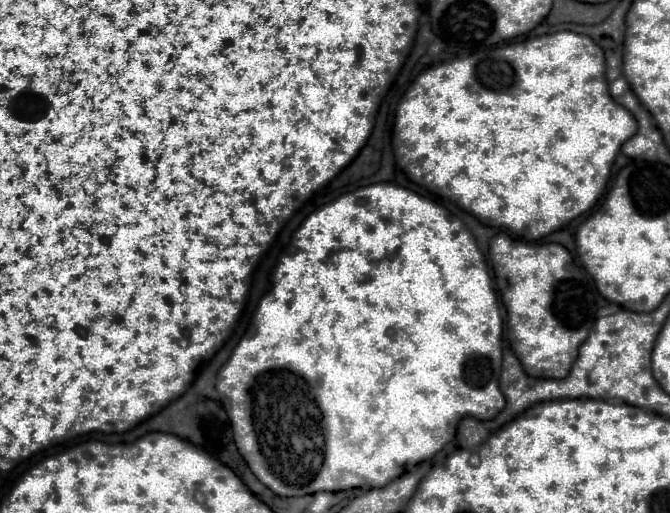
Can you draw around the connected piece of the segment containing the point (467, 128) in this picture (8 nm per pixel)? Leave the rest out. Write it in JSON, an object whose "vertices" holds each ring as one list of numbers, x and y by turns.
{"vertices":[[558,31,552,35,524,39,512,45,508,43,500,47,490,47,486,51,474,53,464,59,440,61,438,65,428,67,424,73,420,73,412,81,412,85,406,89,396,109,392,147,394,147,396,163,408,175,410,181,428,187,432,193,440,197,448,197,456,201,458,205,464,207,465,211,474,213,484,225,506,227,526,241,538,241,550,235,552,231,560,229,564,223,590,211,596,205,596,201,606,190,616,153,620,151,622,143,628,141,636,131,638,131,638,123,634,115,626,107,618,105,608,91,606,63,604,63,602,47,598,47,588,35,580,35,574,31]]}

